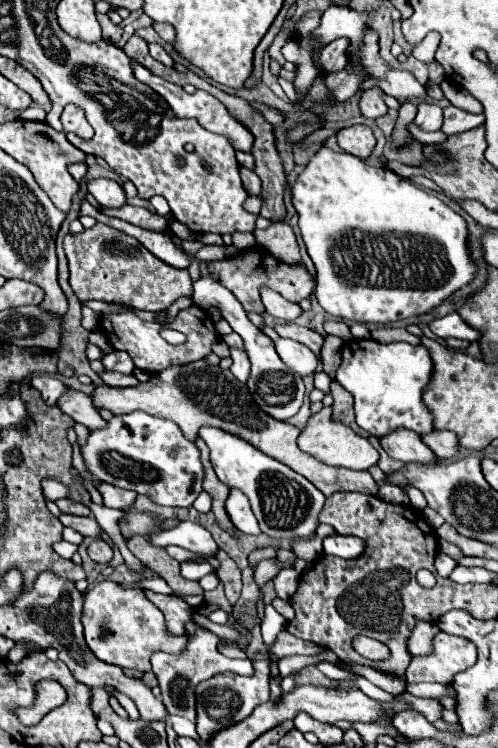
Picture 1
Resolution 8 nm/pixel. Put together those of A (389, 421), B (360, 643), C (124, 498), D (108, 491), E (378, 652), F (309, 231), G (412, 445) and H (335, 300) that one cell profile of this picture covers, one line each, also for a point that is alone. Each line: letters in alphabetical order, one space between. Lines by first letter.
A
B E
C D
F H
G

